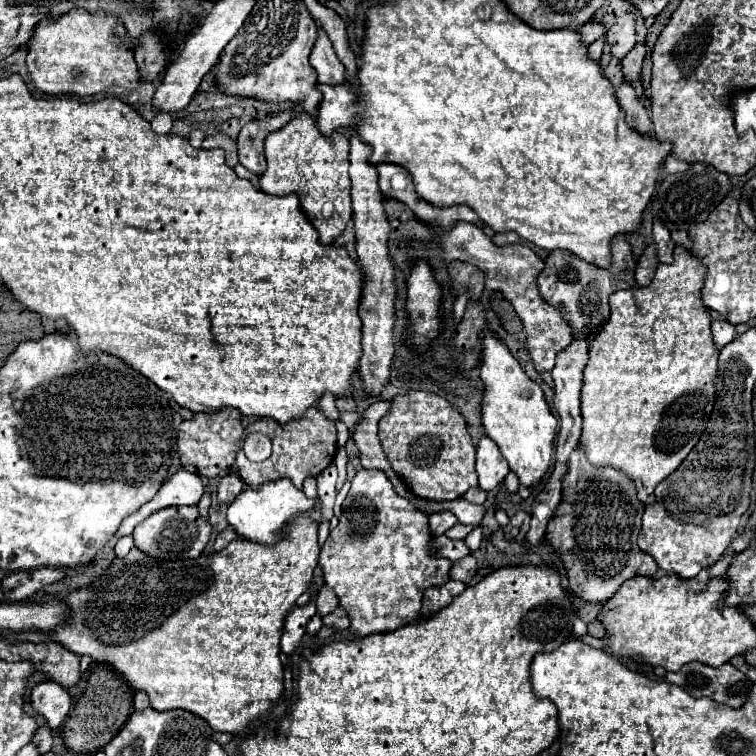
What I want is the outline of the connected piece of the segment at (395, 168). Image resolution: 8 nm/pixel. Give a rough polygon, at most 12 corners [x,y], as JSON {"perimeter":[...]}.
{"perimeter":[[378,164],[380,190],[392,192],[390,178],[400,172],[410,176],[400,164]]}

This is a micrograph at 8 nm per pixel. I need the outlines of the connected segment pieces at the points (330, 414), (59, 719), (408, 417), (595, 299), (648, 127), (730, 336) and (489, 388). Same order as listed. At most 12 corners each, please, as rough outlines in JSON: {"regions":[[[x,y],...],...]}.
{"regions":[[[332,394],[322,396],[320,410],[326,418],[340,418]],[[50,680],[32,690],[34,710],[54,730],[70,710],[68,692]],[[432,392],[392,398],[380,444],[408,490],[478,486],[462,414]],[[614,236],[610,268],[552,250],[540,294],[564,304],[574,336],[598,332],[608,296],[632,288],[636,260]],[[622,84],[616,100],[626,122],[640,134],[652,134],[652,120],[630,84]],[[712,320],[716,348],[732,342],[738,332],[726,320]],[[494,332],[482,426],[520,484],[548,472],[558,422]]]}

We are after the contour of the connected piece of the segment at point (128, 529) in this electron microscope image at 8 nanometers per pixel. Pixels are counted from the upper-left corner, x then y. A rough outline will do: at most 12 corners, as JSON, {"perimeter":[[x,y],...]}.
{"perimeter":[[188,470],[170,476],[156,496],[130,514],[116,536],[132,534],[168,506],[198,506],[204,480]]}

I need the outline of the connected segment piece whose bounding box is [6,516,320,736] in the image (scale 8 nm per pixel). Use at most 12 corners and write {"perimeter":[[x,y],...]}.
{"perimeter":[[318,522],[196,560],[132,548],[56,640],[240,734],[284,692]]}

